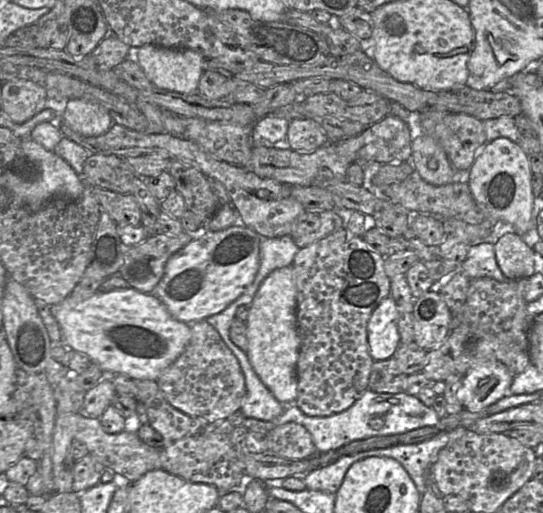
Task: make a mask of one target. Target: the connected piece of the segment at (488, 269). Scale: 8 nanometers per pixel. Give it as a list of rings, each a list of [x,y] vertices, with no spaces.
[[[486,242],[471,244],[465,260],[461,263],[460,270],[470,279],[490,277],[501,282],[511,280],[499,268],[494,246]]]

